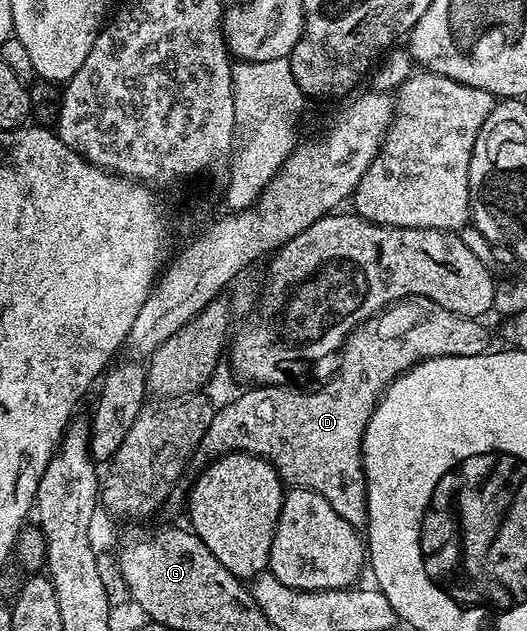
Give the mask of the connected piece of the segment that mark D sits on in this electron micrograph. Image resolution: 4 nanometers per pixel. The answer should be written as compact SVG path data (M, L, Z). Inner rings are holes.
M405 297L402 301L396 301L382 313L355 326L338 358L339 374L323 383L328 385L323 385L312 393L302 393L287 385L260 384L258 387L248 388L251 389L248 393L233 398L228 405L220 404L213 415L213 423L209 423L201 443L194 451L189 462L190 468L202 470L212 459L232 451L264 457L288 486L317 491L322 497L329 499L329 507L333 507L333 511L337 511L341 519L356 527L366 526L367 480L363 470L363 436L380 397L400 373L408 373L422 361L434 357L472 357L488 352L492 348L491 337L483 323L474 317L462 317L453 311L445 311L445 307L424 297Z

